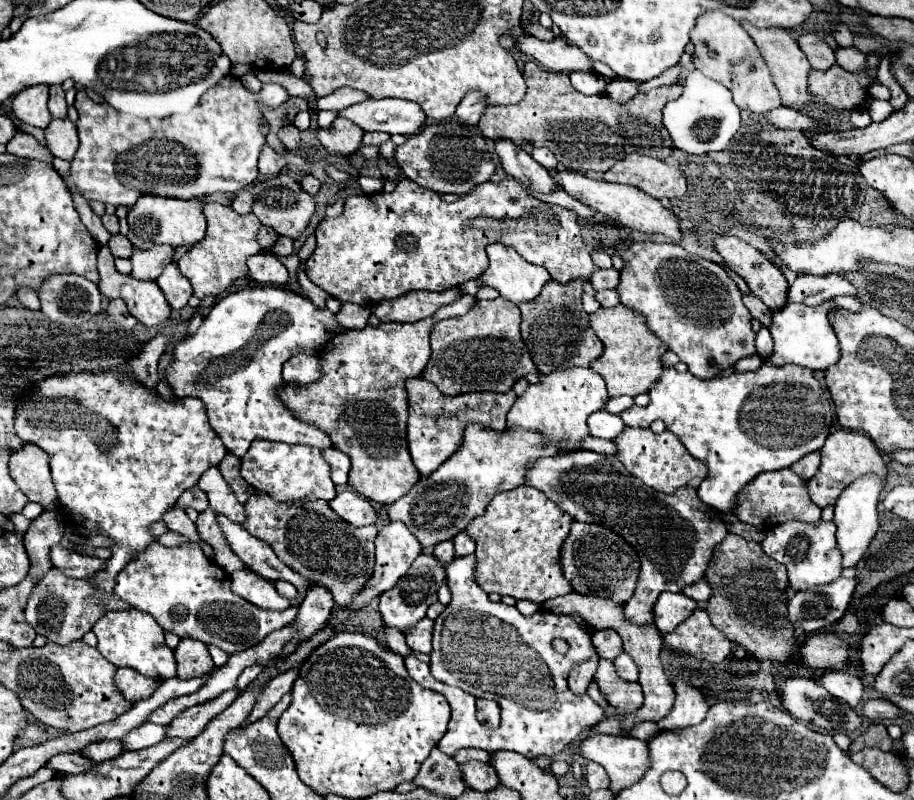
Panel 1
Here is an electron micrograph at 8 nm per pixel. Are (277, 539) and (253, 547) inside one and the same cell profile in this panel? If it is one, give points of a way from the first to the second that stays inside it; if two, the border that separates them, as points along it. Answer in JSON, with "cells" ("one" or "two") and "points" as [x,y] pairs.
{"cells":"two","points":[[242,524],[248,533],[268,543],[274,550],[274,553],[288,567],[291,567],[296,573],[309,580]]}

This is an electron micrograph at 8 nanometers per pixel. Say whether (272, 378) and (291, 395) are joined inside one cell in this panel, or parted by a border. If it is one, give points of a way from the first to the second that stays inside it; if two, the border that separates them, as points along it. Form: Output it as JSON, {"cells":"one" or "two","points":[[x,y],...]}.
{"cells":"two","points":[[283,382],[279,390],[280,401],[297,418],[300,418],[300,421],[324,430],[324,433],[330,437],[333,446]]}

